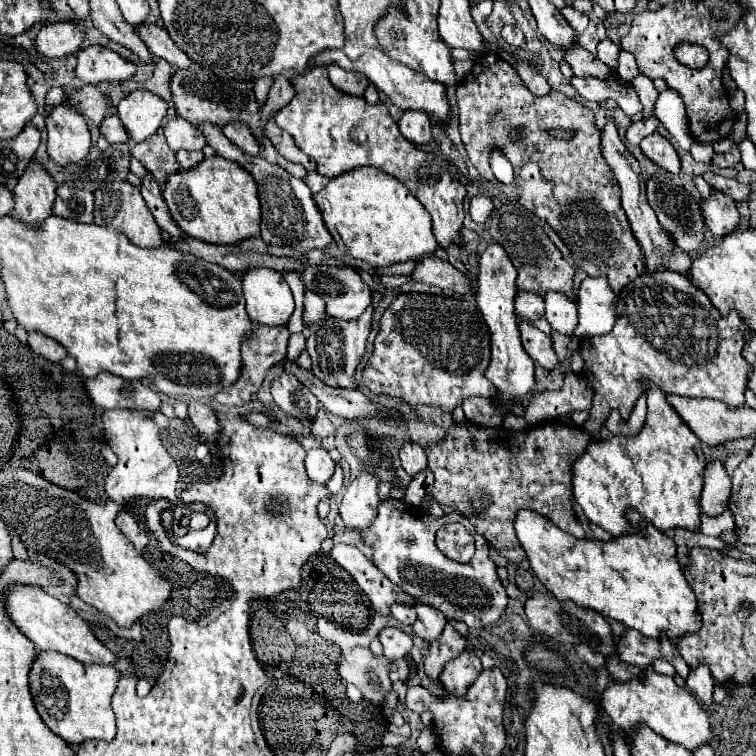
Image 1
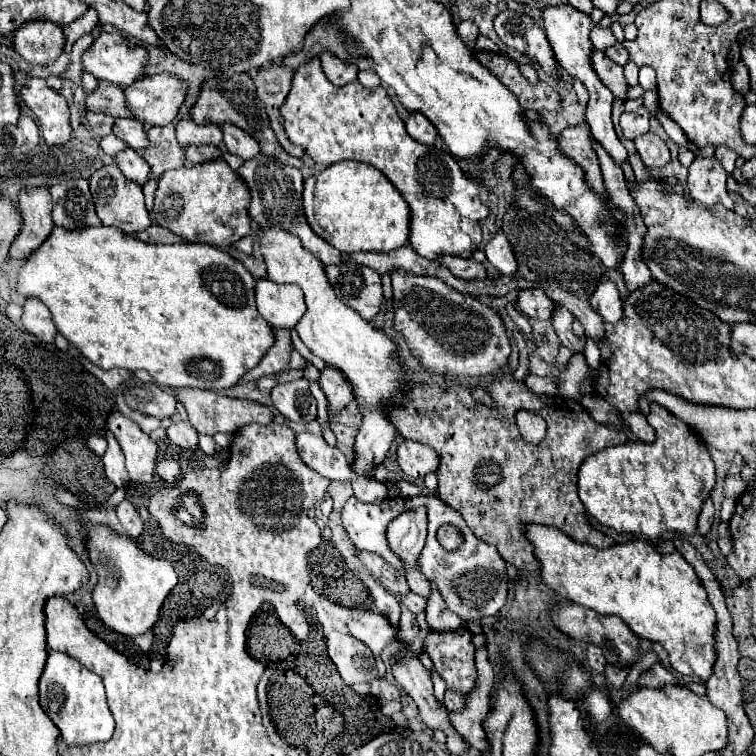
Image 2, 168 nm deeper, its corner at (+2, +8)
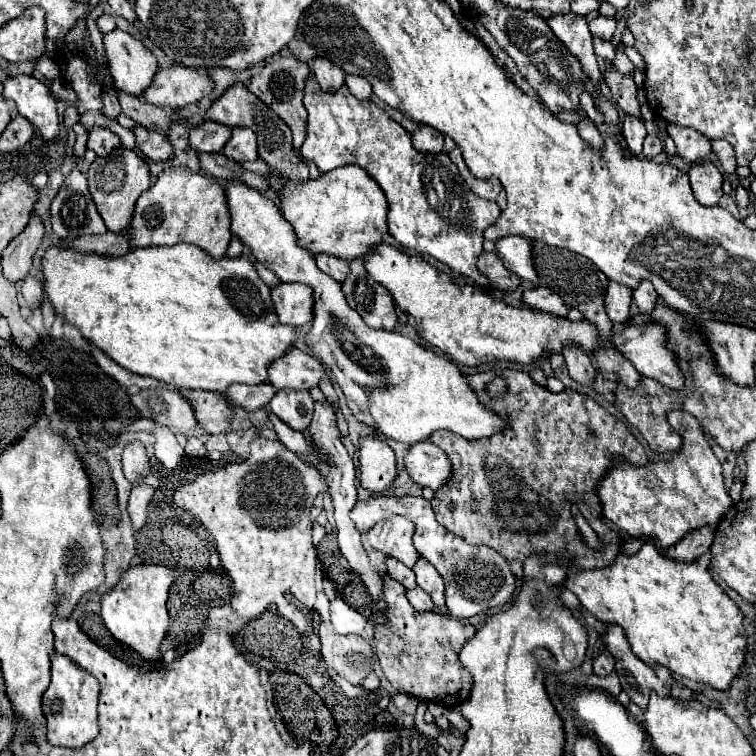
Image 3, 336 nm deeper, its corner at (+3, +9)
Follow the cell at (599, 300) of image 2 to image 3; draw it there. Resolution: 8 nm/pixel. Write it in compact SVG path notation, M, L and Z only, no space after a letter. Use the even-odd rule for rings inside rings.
M610 283L606 293L606 313L612 321L628 321L630 319L630 305L632 305L632 289L626 285Z

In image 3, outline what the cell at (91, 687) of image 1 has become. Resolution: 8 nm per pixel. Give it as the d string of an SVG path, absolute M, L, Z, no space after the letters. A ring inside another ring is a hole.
M52 655L52 683L42 697L42 713L46 717L46 739L50 745L78 749L92 741L98 733L98 681L78 669L64 655Z

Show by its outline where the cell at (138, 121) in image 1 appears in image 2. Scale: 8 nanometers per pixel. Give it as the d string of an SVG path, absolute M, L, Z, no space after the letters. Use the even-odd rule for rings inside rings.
M145 76L125 88L127 108L143 124L165 126L175 118L185 90L185 84L175 76Z

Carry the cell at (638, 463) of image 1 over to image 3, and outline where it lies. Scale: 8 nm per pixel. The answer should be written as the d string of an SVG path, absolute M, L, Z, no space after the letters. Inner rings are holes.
M670 411L668 423L684 437L682 449L670 461L660 461L652 467L636 467L626 461L616 463L598 487L606 519L624 529L630 537L656 539L662 551L678 543L692 529L718 525L734 503L724 487L722 465L712 453L700 423L684 411Z

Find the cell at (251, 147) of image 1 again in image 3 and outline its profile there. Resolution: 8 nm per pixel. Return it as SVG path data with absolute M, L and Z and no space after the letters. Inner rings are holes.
M234 127L232 129L232 137L226 143L222 153L228 159L234 159L238 163L242 163L242 161L256 161L258 159L256 135L248 127Z

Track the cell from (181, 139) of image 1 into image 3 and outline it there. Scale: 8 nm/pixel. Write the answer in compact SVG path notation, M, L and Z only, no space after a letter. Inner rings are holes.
M206 121L204 125L190 131L190 145L200 153L202 151L220 153L230 139L230 131L232 129L228 125L220 125L216 121Z

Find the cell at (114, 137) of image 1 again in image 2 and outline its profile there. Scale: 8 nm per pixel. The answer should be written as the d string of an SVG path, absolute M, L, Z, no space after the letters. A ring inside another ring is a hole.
M117 118L113 126L113 134L121 140L125 140L133 150L141 150L147 146L145 128L135 118Z

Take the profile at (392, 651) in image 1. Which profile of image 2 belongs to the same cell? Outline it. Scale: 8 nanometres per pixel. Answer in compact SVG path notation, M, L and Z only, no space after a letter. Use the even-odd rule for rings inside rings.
M365 612L361 616L355 616L349 622L349 632L371 648L376 659L378 676L384 677L386 666L380 658L380 652L387 644L395 642L395 630L393 630L393 626L389 626L387 618L381 614Z

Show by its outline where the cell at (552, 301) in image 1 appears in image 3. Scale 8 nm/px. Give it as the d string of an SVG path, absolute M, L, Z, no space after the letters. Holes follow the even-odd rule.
M566 347L564 349L564 361L566 361L566 369L570 379L574 379L580 385L592 385L596 379L596 369L592 365L592 359L588 359L588 355L584 351L580 351L578 347Z

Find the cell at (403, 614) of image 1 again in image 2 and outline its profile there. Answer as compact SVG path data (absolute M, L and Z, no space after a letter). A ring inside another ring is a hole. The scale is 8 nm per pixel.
M407 592L401 596L401 604L403 606L407 606L411 612L415 612L415 614L419 614L419 612L423 612L425 610L425 606L427 606L427 602L425 602L425 598L419 598L417 594L413 594L413 592Z

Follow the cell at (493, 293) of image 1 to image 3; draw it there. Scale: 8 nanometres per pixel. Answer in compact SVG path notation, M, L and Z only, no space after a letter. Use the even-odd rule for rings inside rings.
M502 237L498 239L496 253L504 261L509 271L522 280L538 283L539 277L534 269L532 243L524 237Z

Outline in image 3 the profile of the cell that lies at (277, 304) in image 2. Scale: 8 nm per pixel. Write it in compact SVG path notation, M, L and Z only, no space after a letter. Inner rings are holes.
M280 283L272 289L272 301L280 323L302 327L314 319L314 293L302 283Z

